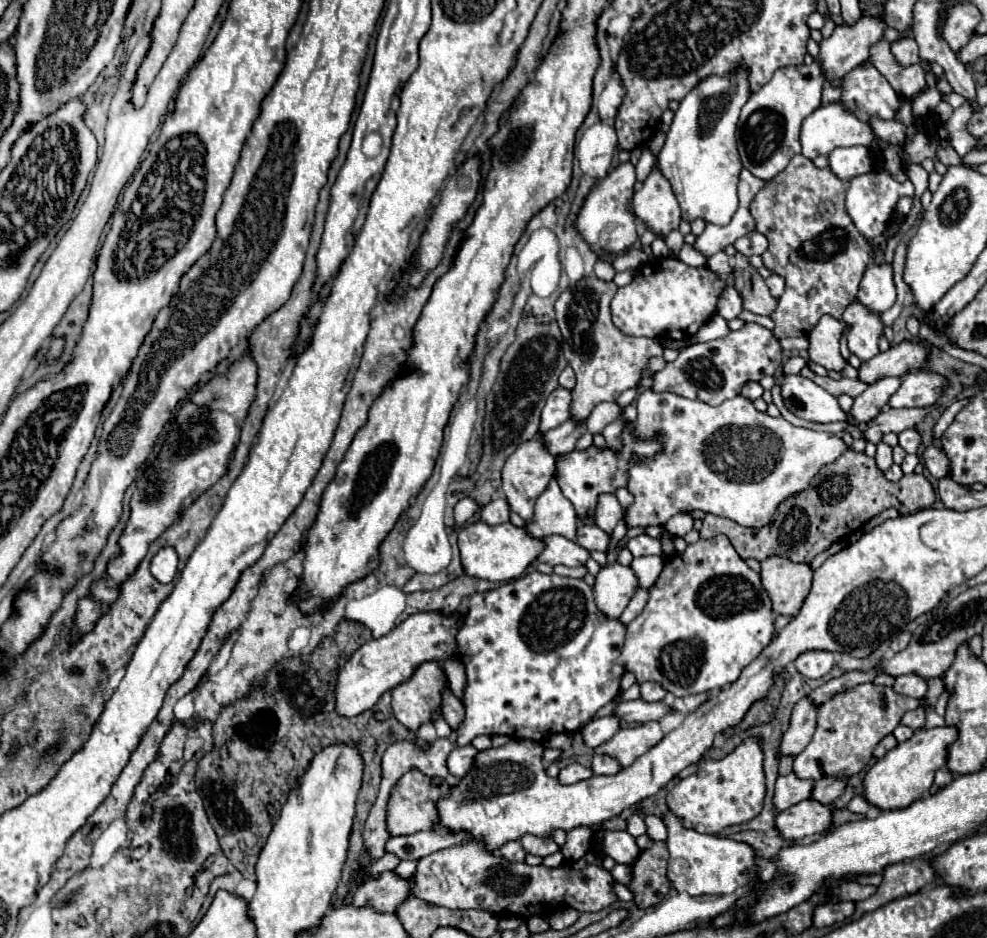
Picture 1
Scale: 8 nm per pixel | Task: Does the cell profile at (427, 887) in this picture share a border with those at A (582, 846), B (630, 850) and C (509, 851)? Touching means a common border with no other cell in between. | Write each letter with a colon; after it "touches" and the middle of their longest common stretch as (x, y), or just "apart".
A: touches (582, 856)
B: touches (602, 849)
C: touches (508, 860)

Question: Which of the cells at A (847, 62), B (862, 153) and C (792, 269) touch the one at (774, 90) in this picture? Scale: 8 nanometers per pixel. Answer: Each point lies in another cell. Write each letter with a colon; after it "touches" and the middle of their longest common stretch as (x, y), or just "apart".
A: touches (820, 70)
B: apart
C: touches (785, 168)

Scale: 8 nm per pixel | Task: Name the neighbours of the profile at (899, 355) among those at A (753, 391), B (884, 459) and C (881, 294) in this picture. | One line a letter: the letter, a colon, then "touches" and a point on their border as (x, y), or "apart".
A: apart
B: apart
C: apart

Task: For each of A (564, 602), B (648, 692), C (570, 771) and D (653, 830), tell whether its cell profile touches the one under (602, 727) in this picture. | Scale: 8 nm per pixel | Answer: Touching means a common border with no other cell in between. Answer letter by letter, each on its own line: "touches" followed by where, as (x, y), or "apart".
A: touches (586, 724)
B: apart
C: apart
D: apart

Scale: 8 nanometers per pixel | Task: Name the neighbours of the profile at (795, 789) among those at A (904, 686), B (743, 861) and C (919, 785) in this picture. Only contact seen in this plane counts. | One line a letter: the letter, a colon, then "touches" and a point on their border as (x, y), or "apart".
A: apart
B: apart
C: apart

